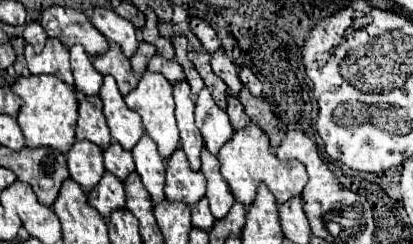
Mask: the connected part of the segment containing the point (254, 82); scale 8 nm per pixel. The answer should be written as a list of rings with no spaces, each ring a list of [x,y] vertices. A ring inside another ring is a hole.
[[[243,67],[243,69],[241,69],[239,79],[241,79],[241,83],[249,89],[249,93],[253,93],[255,97],[261,97],[261,81],[251,73],[249,67]]]

